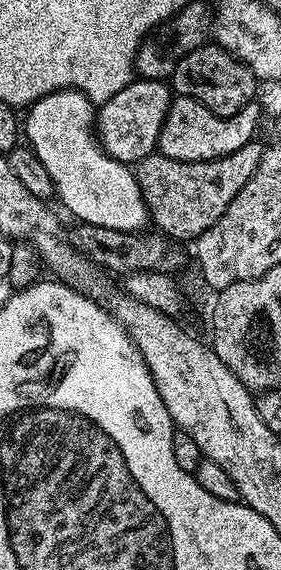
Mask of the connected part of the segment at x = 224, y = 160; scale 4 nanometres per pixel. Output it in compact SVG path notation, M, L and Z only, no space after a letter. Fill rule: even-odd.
M253 141L226 157L205 159L202 163L183 163L159 153L147 155L135 164L134 170L151 226L169 240L194 241L226 213L226 205L238 197L238 189L254 177L254 169L258 169L265 150L265 144Z

